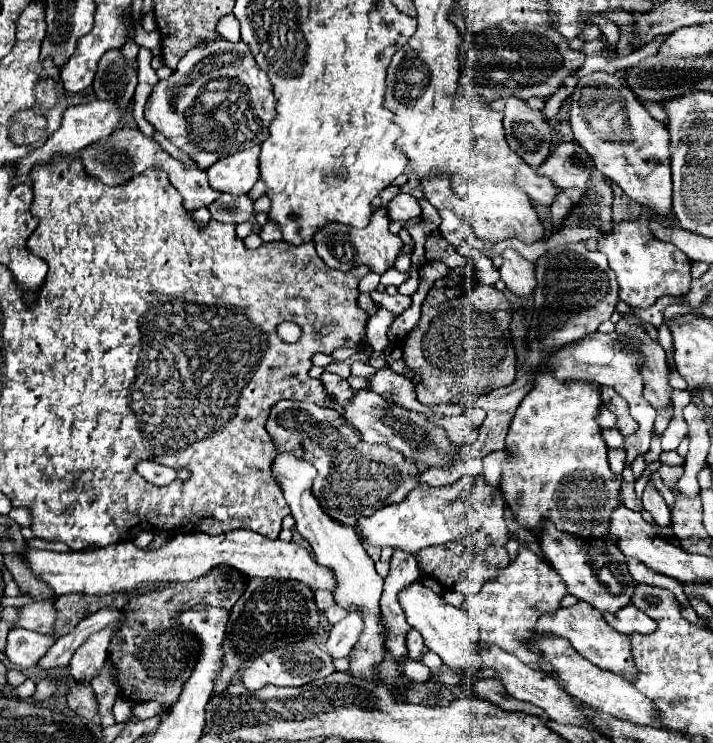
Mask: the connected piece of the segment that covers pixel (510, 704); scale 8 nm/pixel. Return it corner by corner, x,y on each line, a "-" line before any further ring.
483,679
483,681
477,681
473,685
473,691
477,691
479,697
503,707
505,711
523,711
523,713
529,713
529,715
539,715
543,717
543,709
533,705
533,703
527,703
527,701
519,701
515,697
511,697
503,683
495,681
495,679

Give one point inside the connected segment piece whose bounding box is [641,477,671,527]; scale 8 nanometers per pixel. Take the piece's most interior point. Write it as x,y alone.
652,499

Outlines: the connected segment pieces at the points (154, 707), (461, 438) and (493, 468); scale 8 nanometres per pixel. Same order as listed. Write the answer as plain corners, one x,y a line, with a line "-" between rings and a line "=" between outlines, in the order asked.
153,701
153,703
137,703
137,705
133,705
133,717
135,717
133,721
137,721
137,719
151,719
151,717
167,713
167,711
169,711
169,707
163,707
157,701
=
425,415
427,421
435,427
441,427
443,431
447,431
451,445
453,447
463,447
475,441
475,435
479,435
477,429
473,429
469,425
469,419
465,415
457,415
457,417
433,417
433,415
=
505,449
493,451
483,459
483,473
485,473
487,483
495,483
495,487
499,487
499,475
501,475
503,463
507,463
507,459
509,459
509,455

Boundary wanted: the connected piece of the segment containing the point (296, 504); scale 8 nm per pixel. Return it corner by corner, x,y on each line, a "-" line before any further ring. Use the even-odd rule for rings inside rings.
277,455
273,461
273,475
277,477
277,483
281,485
285,499
291,507
291,515
295,519
295,529
309,541
309,545
313,547
315,553
315,561
323,567
327,567
333,577
335,577
335,587
333,587
333,599
339,607
343,607
345,611
357,611
363,615
363,635
367,639
367,649
373,647
381,647
381,655
377,655
377,659
373,659
373,667
361,669
361,635
359,641
353,647
353,653
349,657
349,669
347,673
363,679
367,683
381,683
379,679
379,665
385,659
385,637
383,637
383,627
379,623
381,613
379,613
379,599
383,593
383,577
377,575
375,571
375,563
373,559
367,555
367,551
361,545
361,537
357,535
355,529
349,527
339,527
339,523
335,523
317,503
317,499
311,495
311,479
315,479
315,469
311,467
311,463
303,463
303,459
291,459
291,455

